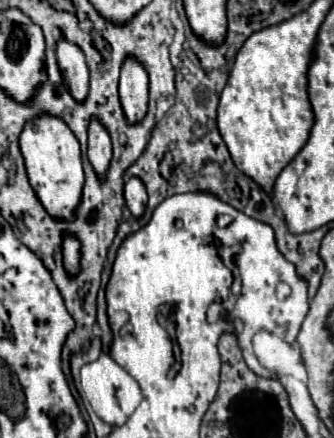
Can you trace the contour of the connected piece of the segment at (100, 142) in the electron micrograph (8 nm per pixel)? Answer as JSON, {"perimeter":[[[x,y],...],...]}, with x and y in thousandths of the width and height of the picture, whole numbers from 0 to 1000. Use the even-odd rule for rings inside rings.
{"perimeter":[[[287,272],[269,276],[263,363],[281,390],[293,390],[293,400],[317,400],[317,381],[329,381],[329,363],[335,363],[335,326],[329,326],[329,308]]]}

